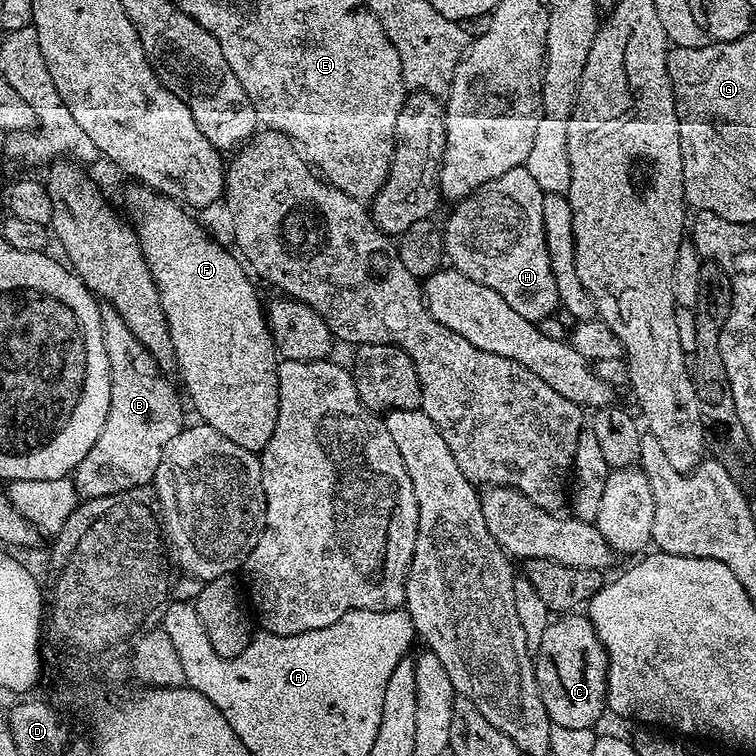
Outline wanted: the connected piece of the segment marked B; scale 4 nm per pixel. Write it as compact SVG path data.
M110 306L101 307L100 321L106 358L110 362L110 410L106 414L106 426L102 426L102 434L98 434L98 442L90 446L90 454L82 458L75 470L77 493L83 488L105 492L122 488L106 484L128 486L146 480L152 470L158 468L158 462L162 462L162 450L166 450L168 443L186 426L177 385L172 385L164 377L167 375L158 367L146 346L134 338L130 326L122 322L118 310Z

